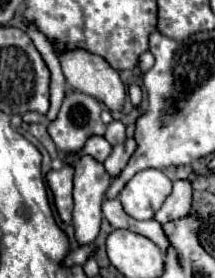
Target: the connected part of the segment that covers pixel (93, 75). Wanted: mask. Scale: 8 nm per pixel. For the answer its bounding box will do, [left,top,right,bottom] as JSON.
[60,49,126,111]

